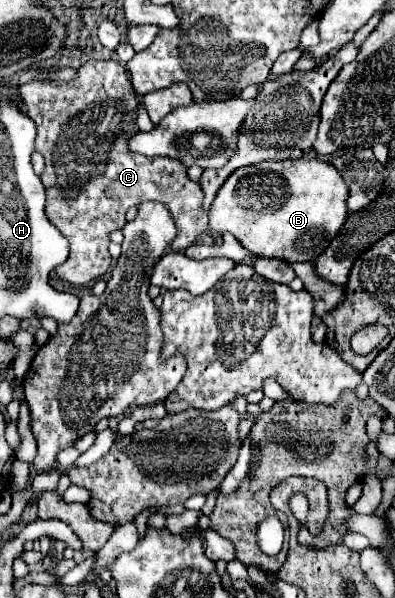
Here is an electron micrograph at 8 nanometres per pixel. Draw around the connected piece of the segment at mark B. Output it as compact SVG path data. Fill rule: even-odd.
M317 158L261 162L235 170L217 192L209 208L209 228L215 234L231 232L255 256L279 258L289 264L317 258L347 216L349 188L341 174Z

